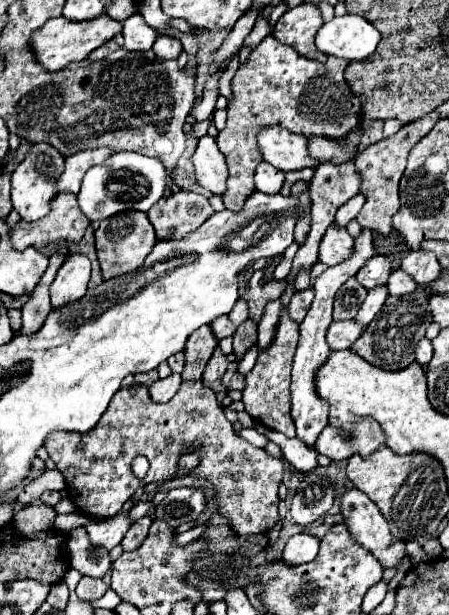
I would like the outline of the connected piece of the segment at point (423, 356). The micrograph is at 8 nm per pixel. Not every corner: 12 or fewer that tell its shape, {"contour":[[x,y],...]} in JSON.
{"contour":[[425,337],[415,347],[415,361],[427,365],[433,357],[431,341]]}

